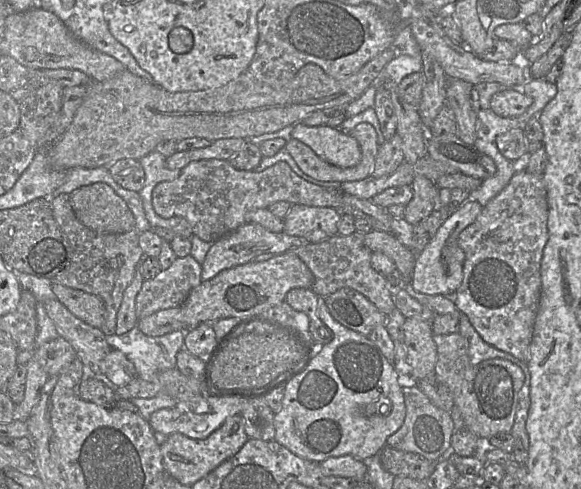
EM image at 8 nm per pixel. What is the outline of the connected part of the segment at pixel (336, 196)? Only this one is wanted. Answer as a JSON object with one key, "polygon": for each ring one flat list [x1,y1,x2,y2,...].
{"polygon":[[226,160,191,161,172,181,157,184,152,191,152,206,162,218,185,218,192,233,201,240,213,243,245,223,248,211,268,208,275,202,343,209,343,192,311,184,299,177,285,162,261,171,235,169]]}

